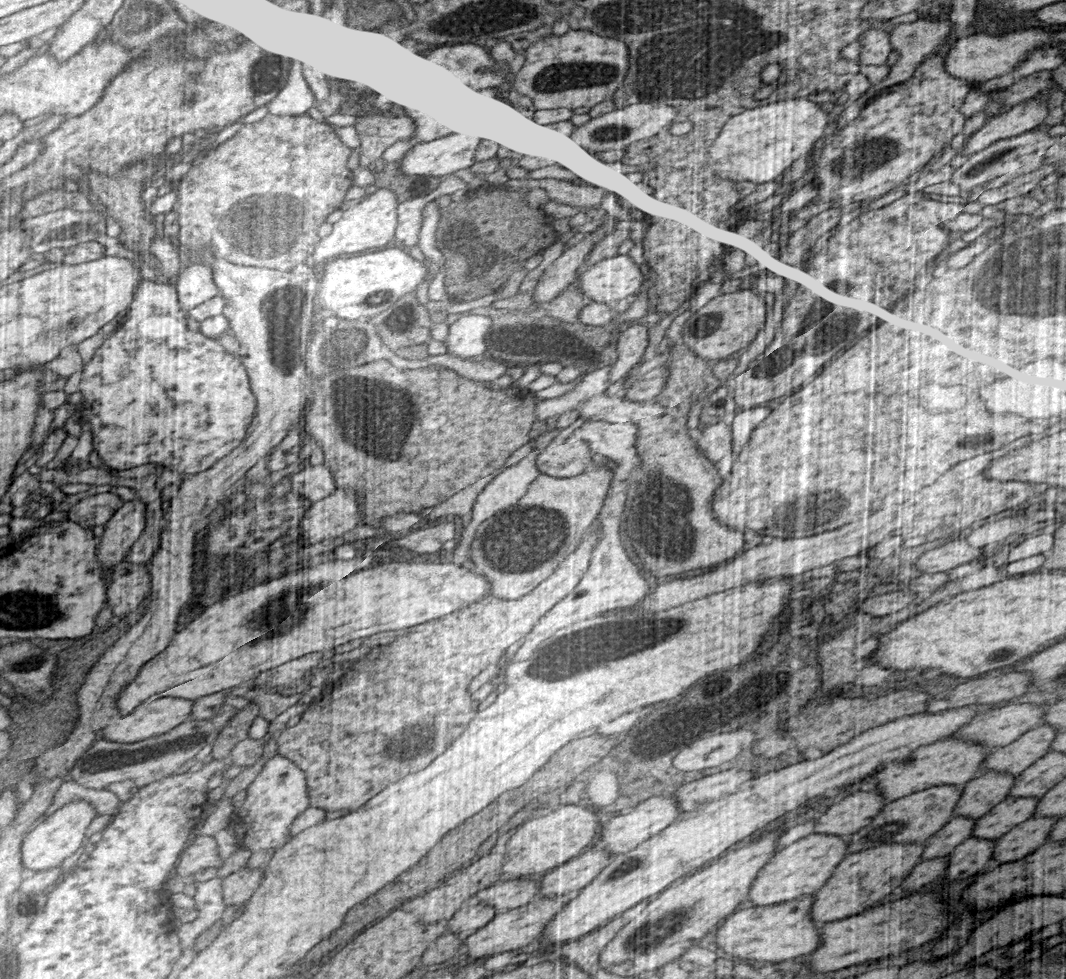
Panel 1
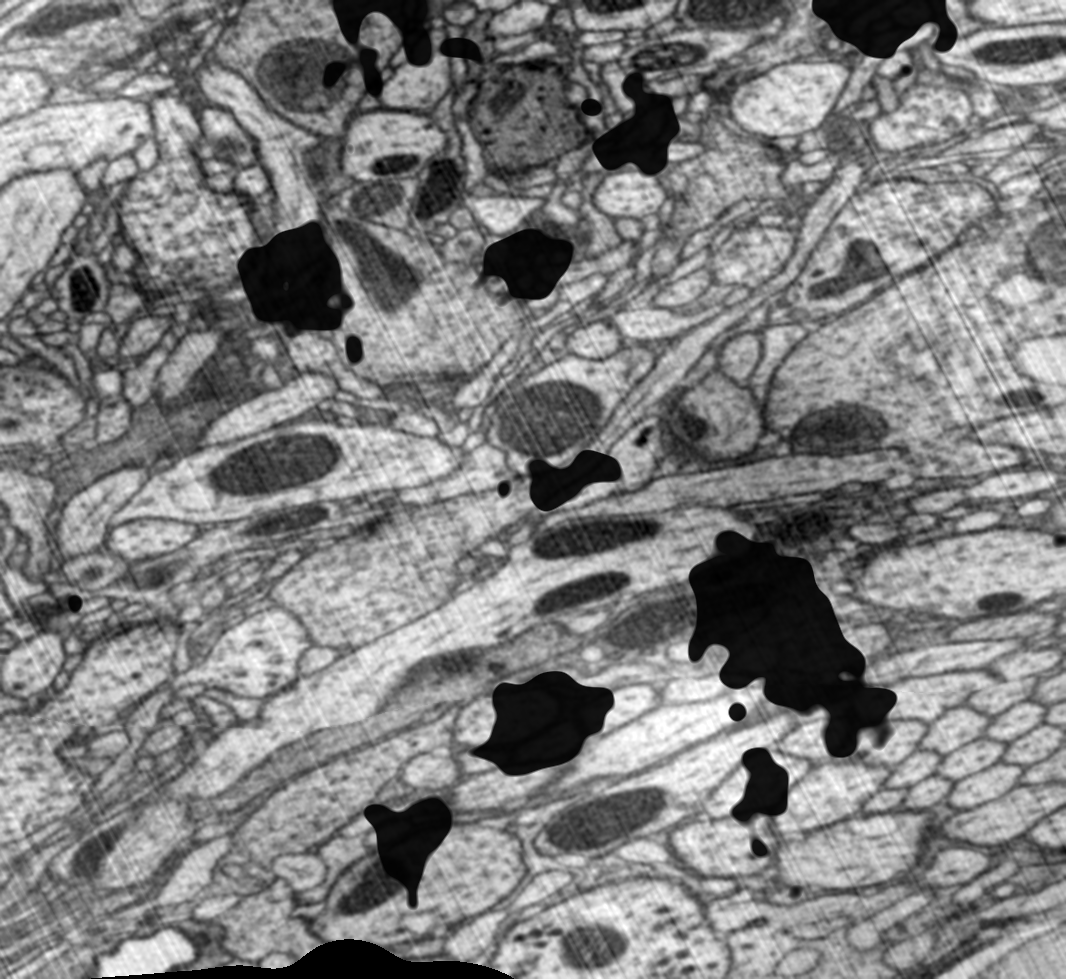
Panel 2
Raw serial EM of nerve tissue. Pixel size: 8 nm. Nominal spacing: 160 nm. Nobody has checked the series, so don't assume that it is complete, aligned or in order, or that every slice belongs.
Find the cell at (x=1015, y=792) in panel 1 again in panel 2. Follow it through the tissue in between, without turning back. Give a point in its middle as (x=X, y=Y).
(x=1022, y=716)

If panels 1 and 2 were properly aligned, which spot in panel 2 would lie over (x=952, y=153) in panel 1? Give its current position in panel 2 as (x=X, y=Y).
(x=976, y=140)

